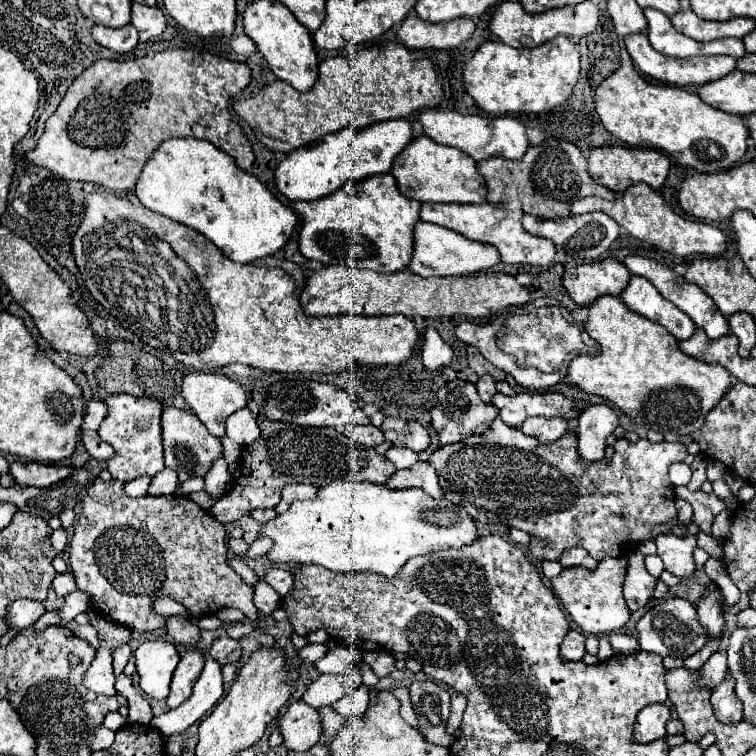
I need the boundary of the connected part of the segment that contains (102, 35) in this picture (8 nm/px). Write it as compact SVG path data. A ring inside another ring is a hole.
M93 25L91 35L99 45L103 45L111 51L117 51L117 53L131 51L139 41L137 29L133 25L125 25L125 27L119 27L119 29L111 29L111 27L105 27L105 25Z

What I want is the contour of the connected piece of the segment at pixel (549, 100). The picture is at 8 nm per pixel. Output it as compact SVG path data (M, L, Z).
M557 35L533 49L515 49L501 41L483 43L463 69L467 93L491 115L543 113L561 105L573 91L579 77L579 51L575 43Z

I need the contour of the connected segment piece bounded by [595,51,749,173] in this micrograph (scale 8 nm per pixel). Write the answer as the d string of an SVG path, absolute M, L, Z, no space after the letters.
M621 51L621 67L609 75L595 91L595 111L605 125L605 129L621 139L623 143L631 147L651 147L651 149L663 149L673 159L677 159L681 165L693 167L699 173L717 173L727 171L735 161L739 161L747 151L747 137L749 129L745 127L743 119L739 115L723 113L719 109L713 109L705 105L695 93L689 93L681 87L669 87L669 85L655 85L647 83L631 65L631 59L625 51Z

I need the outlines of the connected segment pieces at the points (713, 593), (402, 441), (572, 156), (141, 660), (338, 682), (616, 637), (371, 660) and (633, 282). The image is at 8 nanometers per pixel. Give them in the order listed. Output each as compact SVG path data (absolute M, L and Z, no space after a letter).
M709 583L703 591L703 597L697 605L697 613L699 613L699 621L703 621L703 625L709 631L709 639L713 639L721 629L723 629L723 593L715 583Z
M385 417L379 427L387 441L393 445L405 445L413 451L423 451L429 445L429 433L419 421L403 421L399 417Z
M547 139L541 145L531 145L523 159L519 161L507 161L501 157L491 157L477 163L479 173L485 177L487 183L487 201L489 203L501 203L517 199L523 207L523 213L537 215L543 219L553 217L567 217L571 213L571 205L577 199L583 199L587 195L603 197L613 201L615 195L603 185L597 185L589 173L587 173L587 159L583 153L569 141L559 139Z
M155 639L145 641L135 649L137 673L141 677L141 689L151 699L167 699L173 671L179 663L179 653L173 643Z
M353 665L349 669L349 673L343 673L343 675L321 675L317 681L313 681L307 687L307 691L303 693L301 699L307 705L311 705L313 709L319 709L319 707L333 705L335 701L349 695L351 691L355 691L361 685L363 685L361 671L359 671L359 667Z
M613 633L611 635L611 647L615 653L633 653L633 651L639 651L639 643L637 639L625 635L625 633Z
M387 651L363 653L363 661L375 671L377 677L387 677L395 669L395 657Z
M631 275L627 289L623 289L621 293L621 299L631 311L663 325L677 339L691 337L695 331L695 323L681 309L677 309L671 301L667 301L655 289L655 285L649 283L641 275Z

